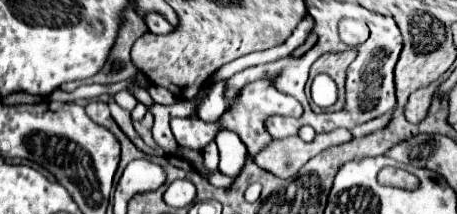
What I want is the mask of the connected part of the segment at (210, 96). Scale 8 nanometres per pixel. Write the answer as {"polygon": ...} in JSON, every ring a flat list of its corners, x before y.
{"polygon":[[227,79,217,81,209,87,209,91,199,99,195,97,193,101,197,103,197,117,203,121,217,121,225,109,227,109,227,97,225,97,225,89,227,89]]}

